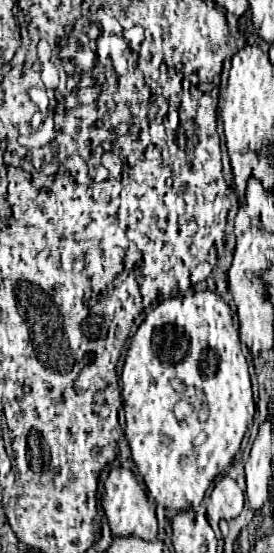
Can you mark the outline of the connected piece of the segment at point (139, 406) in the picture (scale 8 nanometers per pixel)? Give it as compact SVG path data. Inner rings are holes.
M190 291L160 303L146 315L132 337L120 381L126 417L124 433L150 497L166 509L192 509L204 499L216 475L232 463L255 412L248 361L242 355L239 331L234 327L228 303L212 291ZM180 401L184 401L182 419L174 415L174 405Z

